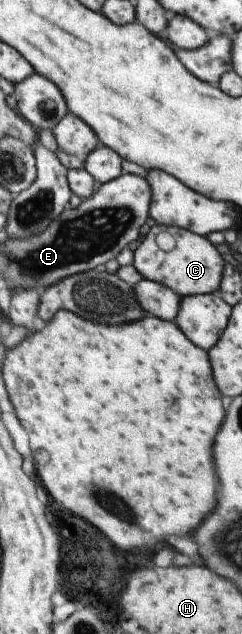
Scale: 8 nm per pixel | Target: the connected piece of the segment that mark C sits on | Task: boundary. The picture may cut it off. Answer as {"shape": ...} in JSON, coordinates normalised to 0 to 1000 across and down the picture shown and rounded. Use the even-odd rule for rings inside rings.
{"shape":[[[632,355],[595,361],[566,391],[550,396],[545,420],[587,440],[649,445],[740,468],[847,465],[893,461],[926,412],[851,374],[723,356]],[[661,372],[711,379],[711,394],[661,391]]]}

